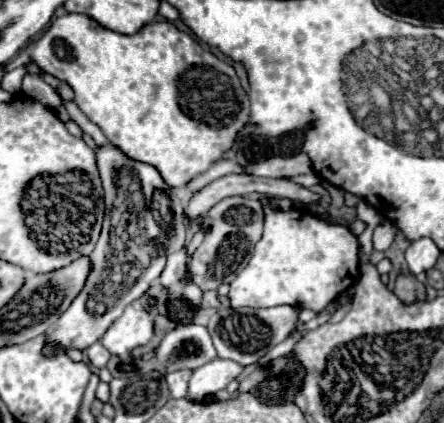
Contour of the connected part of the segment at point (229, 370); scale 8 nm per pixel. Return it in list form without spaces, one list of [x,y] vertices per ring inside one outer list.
[[[213,360],[201,368],[197,368],[191,374],[189,380],[189,388],[187,388],[187,400],[189,402],[203,402],[205,396],[215,394],[223,388],[227,388],[227,384],[231,380],[235,380],[241,374],[241,366],[233,364],[233,360]]]

